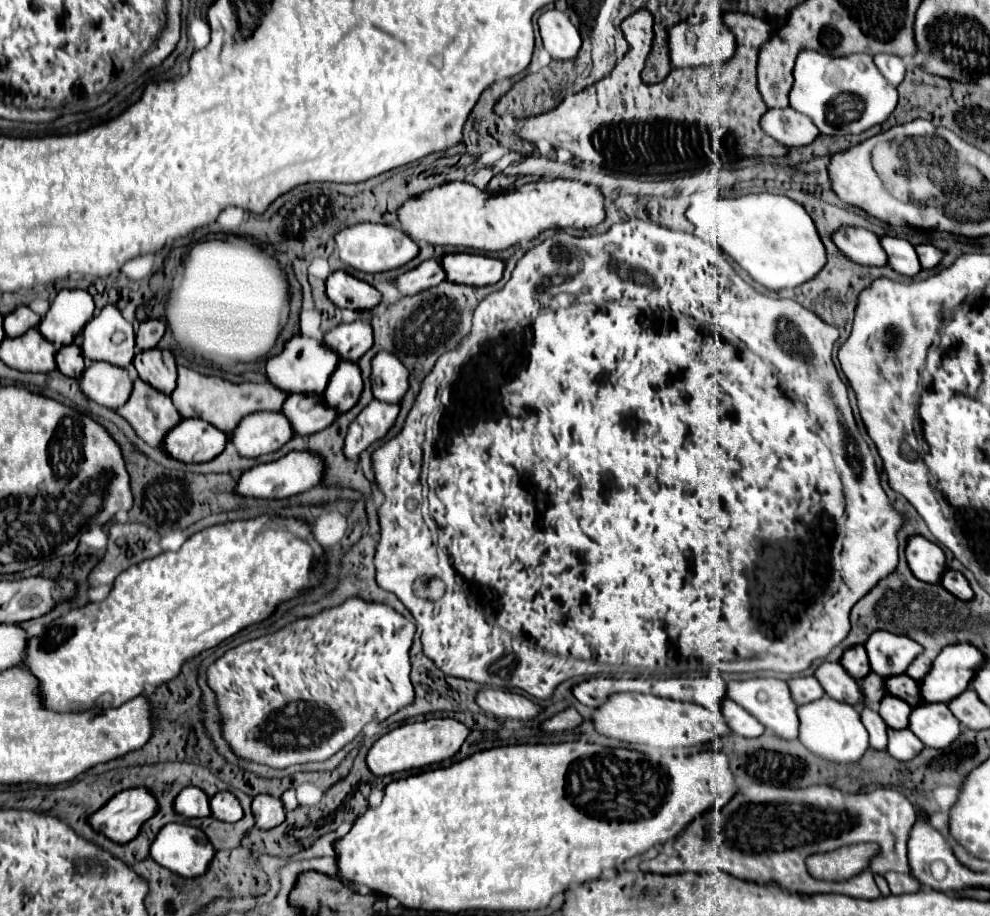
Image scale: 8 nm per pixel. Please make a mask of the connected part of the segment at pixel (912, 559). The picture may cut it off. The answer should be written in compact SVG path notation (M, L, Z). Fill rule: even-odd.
M923 536L907 538L907 562L911 572L923 582L939 582L945 570L945 552Z

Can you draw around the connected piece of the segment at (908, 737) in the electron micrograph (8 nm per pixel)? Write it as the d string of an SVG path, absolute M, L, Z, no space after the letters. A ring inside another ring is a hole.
M889 728L887 736L889 736L887 752L897 760L911 760L911 756L923 750L923 742L909 728L903 728L903 730Z

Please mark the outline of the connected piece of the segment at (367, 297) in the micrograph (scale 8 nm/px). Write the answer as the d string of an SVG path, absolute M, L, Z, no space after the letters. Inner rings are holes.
M333 272L327 278L327 296L339 308L349 310L375 308L381 302L381 294L373 286L357 280L347 272Z

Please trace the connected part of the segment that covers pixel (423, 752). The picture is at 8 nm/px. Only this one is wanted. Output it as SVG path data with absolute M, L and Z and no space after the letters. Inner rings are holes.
M431 718L431 720L423 720L423 722L403 724L391 732L387 732L373 744L373 748L367 754L367 766L375 776L385 776L385 774L395 774L395 772L403 772L403 770L439 764L443 760L453 758L459 752L461 744L467 740L469 732L471 730L455 718Z

